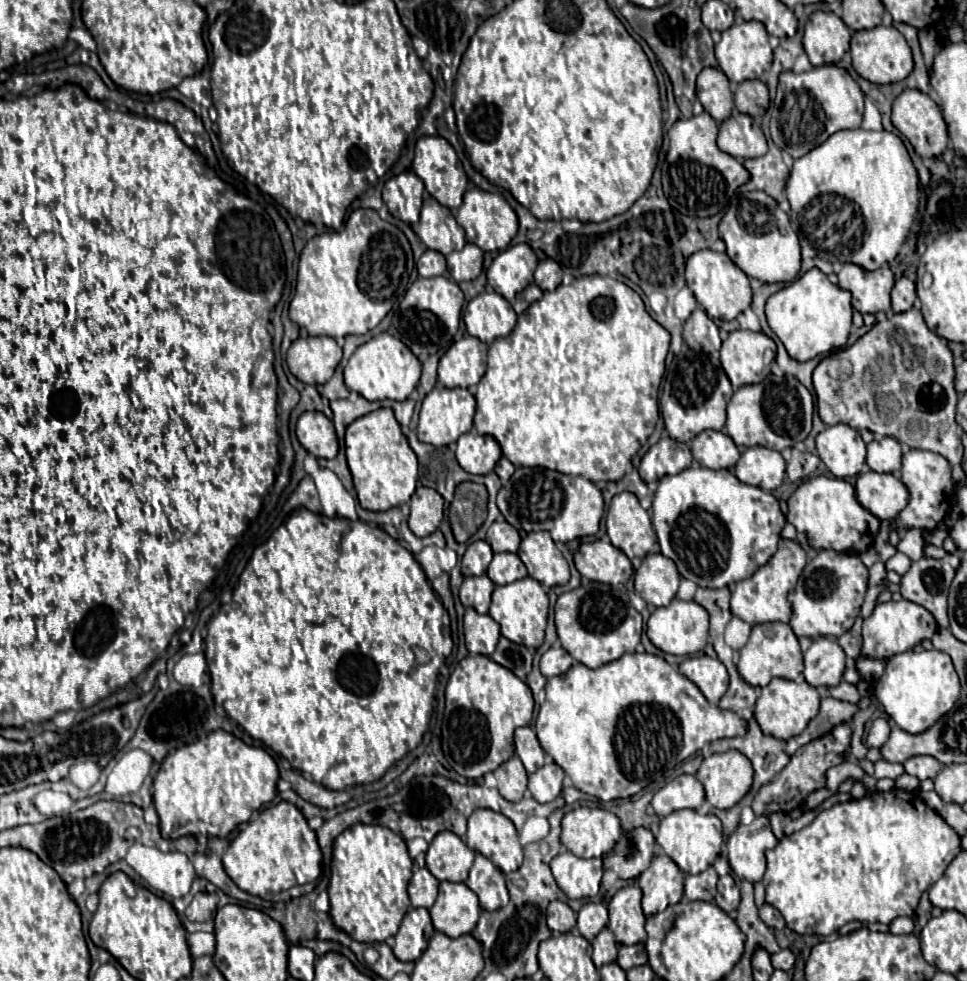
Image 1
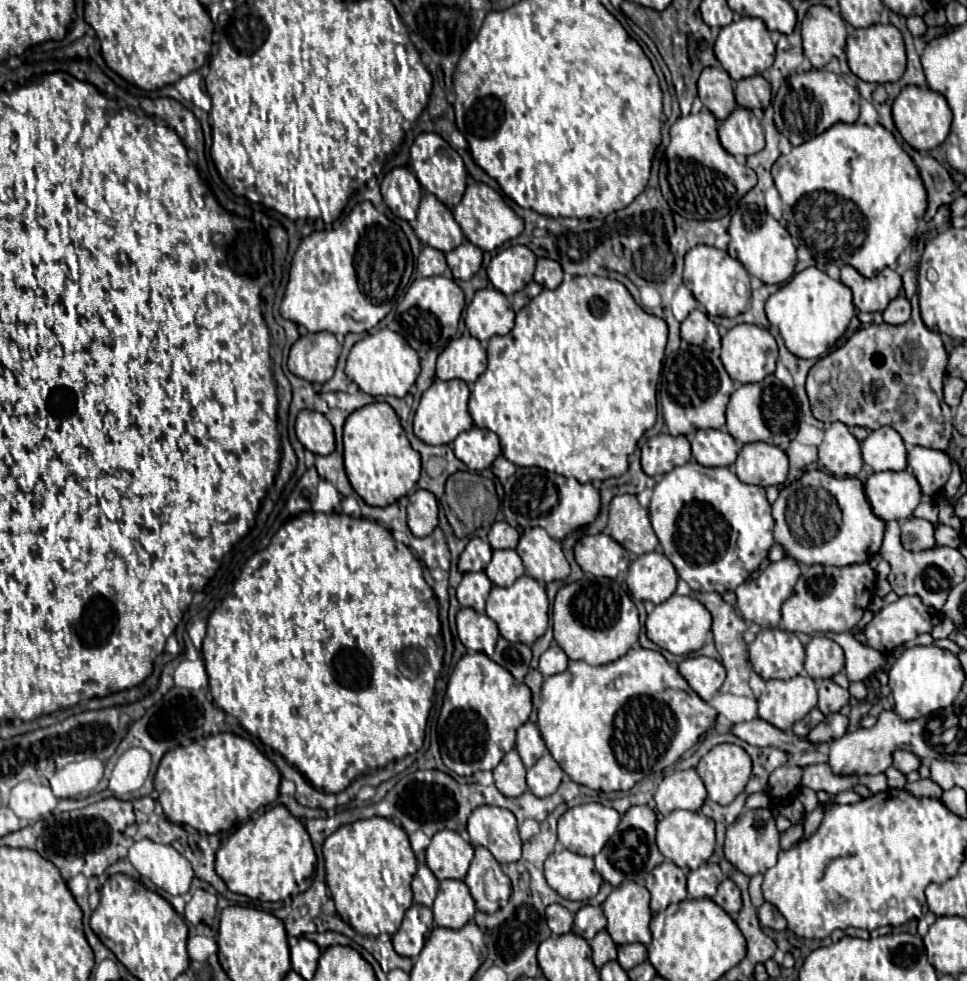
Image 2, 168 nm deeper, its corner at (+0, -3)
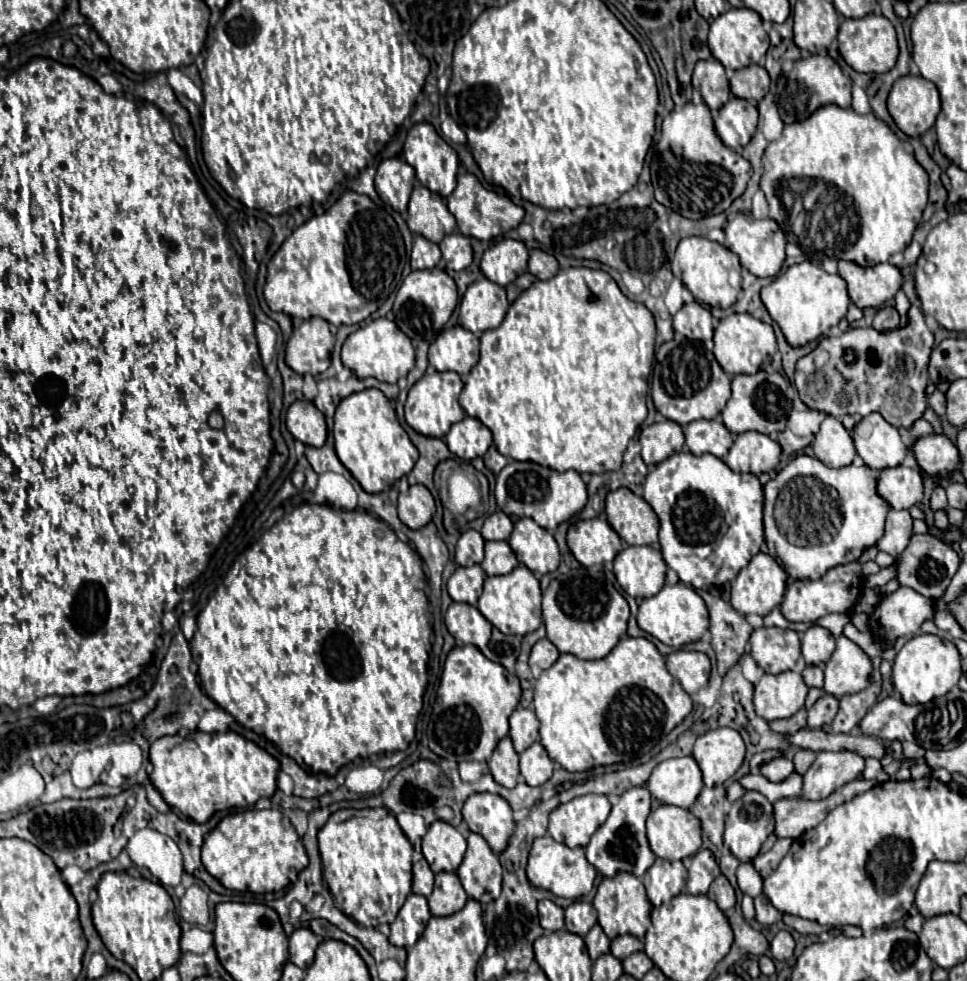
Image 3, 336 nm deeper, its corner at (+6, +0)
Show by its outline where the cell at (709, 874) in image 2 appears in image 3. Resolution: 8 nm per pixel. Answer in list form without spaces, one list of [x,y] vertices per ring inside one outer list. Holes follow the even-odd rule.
[[[699,850],[691,858],[689,878],[687,878],[687,892],[689,894],[707,894],[711,882],[721,874],[715,856],[709,850]]]

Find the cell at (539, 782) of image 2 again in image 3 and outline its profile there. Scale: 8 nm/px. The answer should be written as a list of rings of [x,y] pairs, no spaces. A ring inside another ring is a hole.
[[[535,742],[521,754],[521,776],[529,786],[543,786],[553,774],[553,760],[547,756],[545,748]]]

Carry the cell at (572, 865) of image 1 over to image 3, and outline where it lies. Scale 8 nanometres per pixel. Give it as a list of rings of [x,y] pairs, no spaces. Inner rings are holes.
[[[543,836],[533,842],[529,864],[527,864],[527,878],[531,884],[545,888],[561,898],[579,898],[591,892],[596,877],[597,871],[585,860],[583,848],[567,848],[555,842],[551,836]]]

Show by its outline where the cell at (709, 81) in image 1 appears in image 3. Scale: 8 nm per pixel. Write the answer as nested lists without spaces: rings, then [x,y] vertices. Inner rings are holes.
[[[715,58],[697,62],[693,70],[693,88],[699,90],[705,104],[711,108],[711,112],[717,112],[731,96],[725,68]]]

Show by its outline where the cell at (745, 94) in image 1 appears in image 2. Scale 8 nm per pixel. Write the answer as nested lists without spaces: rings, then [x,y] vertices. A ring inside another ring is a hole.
[[[763,75],[745,77],[735,85],[735,99],[747,109],[765,109],[771,101],[771,85]]]

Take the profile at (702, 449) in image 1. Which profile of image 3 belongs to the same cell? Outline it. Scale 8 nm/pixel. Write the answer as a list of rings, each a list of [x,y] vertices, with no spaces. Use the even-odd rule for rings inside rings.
[[[695,420],[685,428],[685,444],[691,454],[713,454],[717,458],[727,456],[733,436],[717,420]]]

